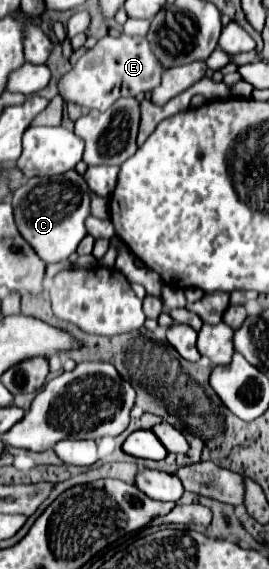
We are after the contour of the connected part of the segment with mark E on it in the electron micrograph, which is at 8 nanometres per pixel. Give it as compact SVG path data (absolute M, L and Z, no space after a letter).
M126 34L104 36L58 80L58 94L64 102L104 112L122 96L140 96L150 92L158 86L160 76L162 68L158 66L146 38L130 38Z

